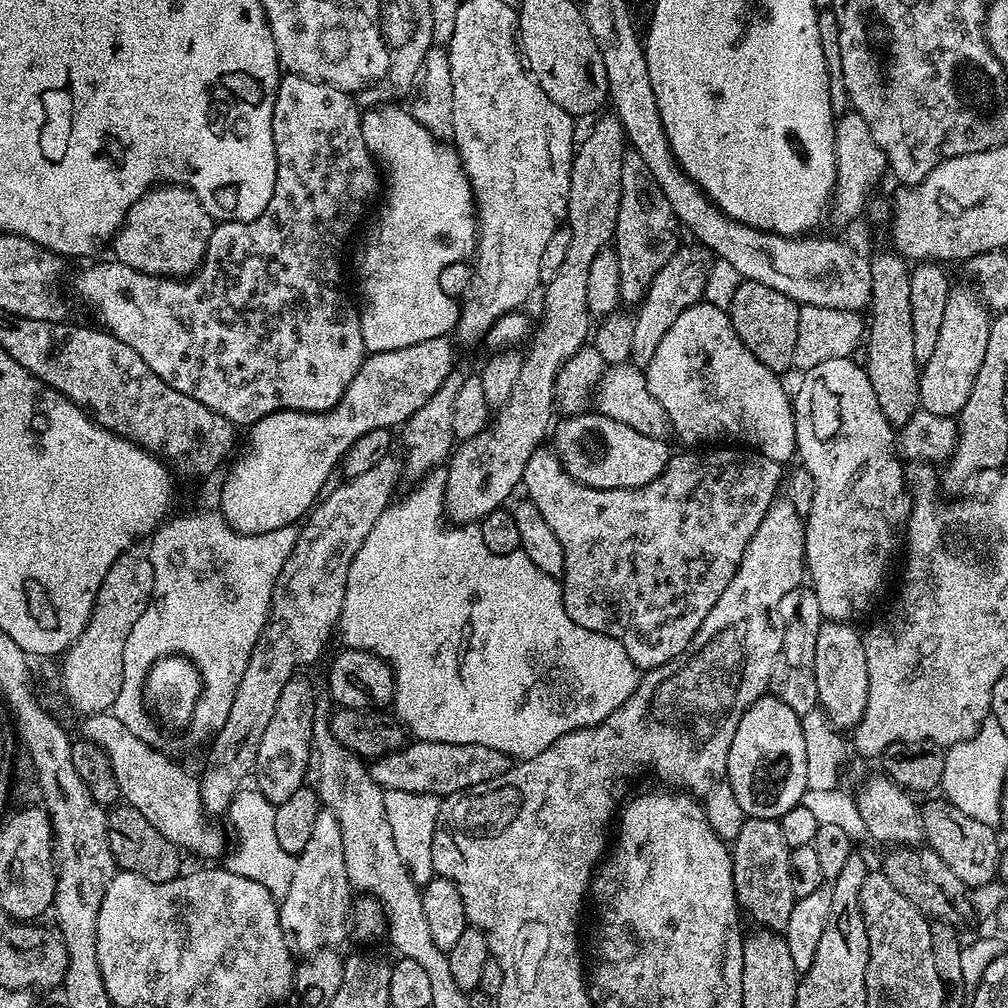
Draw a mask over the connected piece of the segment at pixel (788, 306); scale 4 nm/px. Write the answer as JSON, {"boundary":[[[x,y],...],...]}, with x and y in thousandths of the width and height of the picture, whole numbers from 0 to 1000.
{"boundary":[[[734,278],[726,290],[726,303],[721,303],[720,309],[726,315],[726,322],[736,335],[740,347],[756,359],[765,369],[778,371],[785,366],[788,353],[788,343],[792,332],[792,315],[795,303],[789,298],[780,296],[780,292],[772,292],[764,284],[756,284],[756,280]]]}

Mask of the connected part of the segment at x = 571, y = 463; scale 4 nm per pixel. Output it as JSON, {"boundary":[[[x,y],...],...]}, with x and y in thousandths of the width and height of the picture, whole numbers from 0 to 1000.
{"boundary":[[[593,407],[588,408],[588,413],[583,412],[557,416],[546,437],[556,460],[567,475],[586,484],[636,484],[659,469],[665,445],[658,436],[633,431],[633,427],[625,427],[625,423],[617,419],[608,419]]]}

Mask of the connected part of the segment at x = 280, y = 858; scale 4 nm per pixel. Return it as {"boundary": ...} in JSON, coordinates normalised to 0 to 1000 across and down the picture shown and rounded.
{"boundary":[[[235,786],[224,807],[224,813],[230,816],[230,825],[234,828],[234,838],[231,841],[229,838],[224,849],[224,860],[232,867],[240,867],[240,871],[248,871],[248,875],[256,875],[256,879],[264,879],[264,883],[268,883],[272,891],[280,891],[284,883],[288,883],[294,850],[280,843],[276,831],[272,828],[273,807],[274,799],[268,798],[257,786]]]}

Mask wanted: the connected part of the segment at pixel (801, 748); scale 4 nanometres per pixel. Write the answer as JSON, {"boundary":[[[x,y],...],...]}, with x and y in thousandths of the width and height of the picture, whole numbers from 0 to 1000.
{"boundary":[[[753,690],[742,701],[740,708],[736,708],[736,716],[732,716],[732,724],[728,724],[728,736],[724,736],[720,777],[728,784],[728,792],[732,792],[732,800],[736,800],[742,812],[773,813],[776,808],[780,808],[780,804],[788,804],[795,798],[797,788],[802,784],[800,739],[796,730],[795,711],[771,690]]]}

